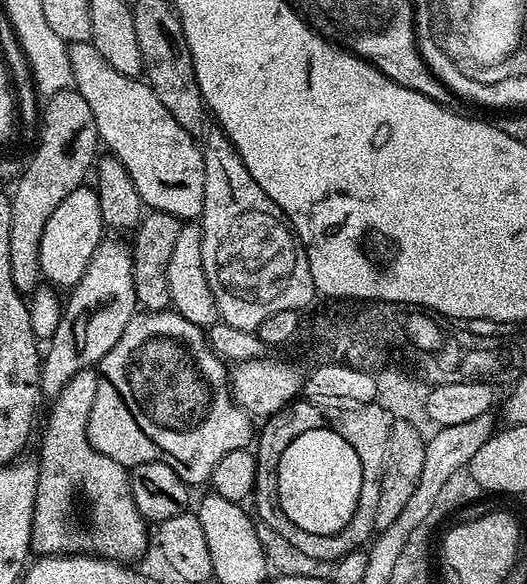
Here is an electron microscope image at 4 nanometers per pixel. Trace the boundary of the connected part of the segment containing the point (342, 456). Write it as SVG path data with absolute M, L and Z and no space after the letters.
M329 426L304 430L280 454L280 506L301 530L316 535L336 535L344 530L357 508L360 486L361 466L356 451Z

